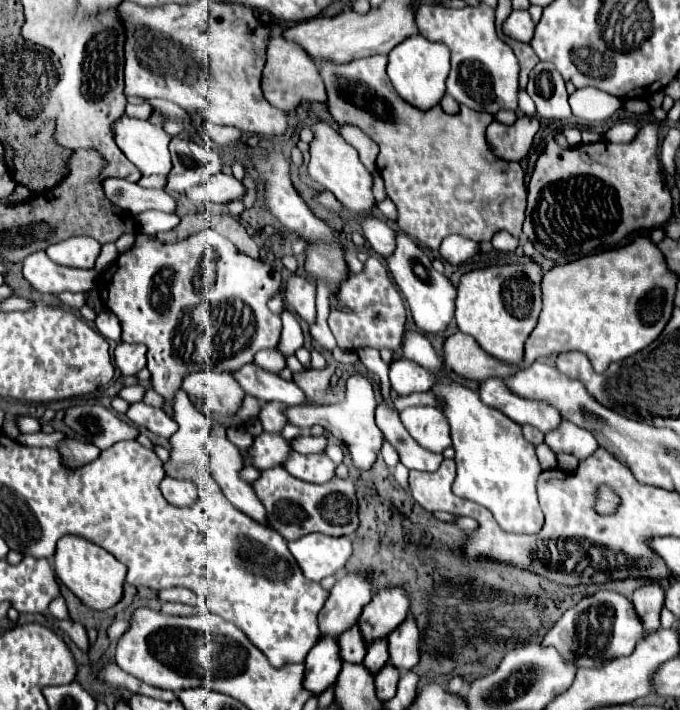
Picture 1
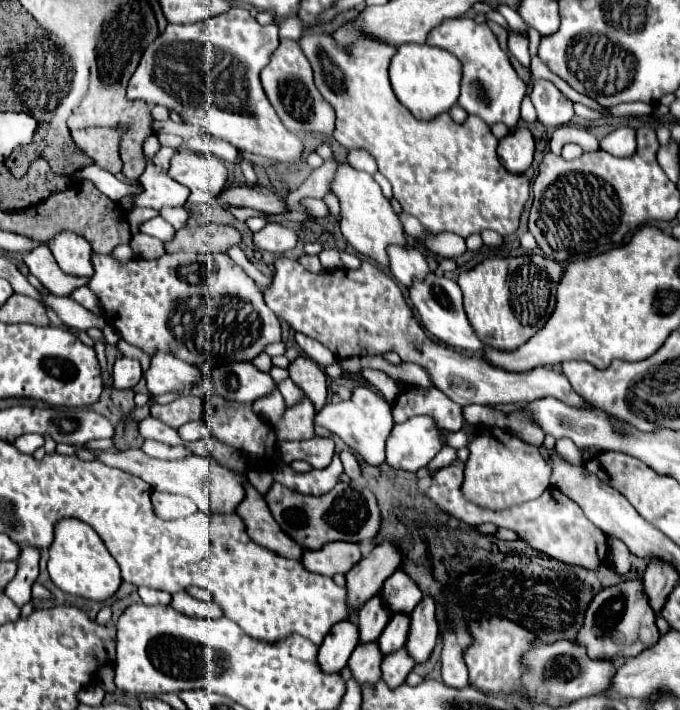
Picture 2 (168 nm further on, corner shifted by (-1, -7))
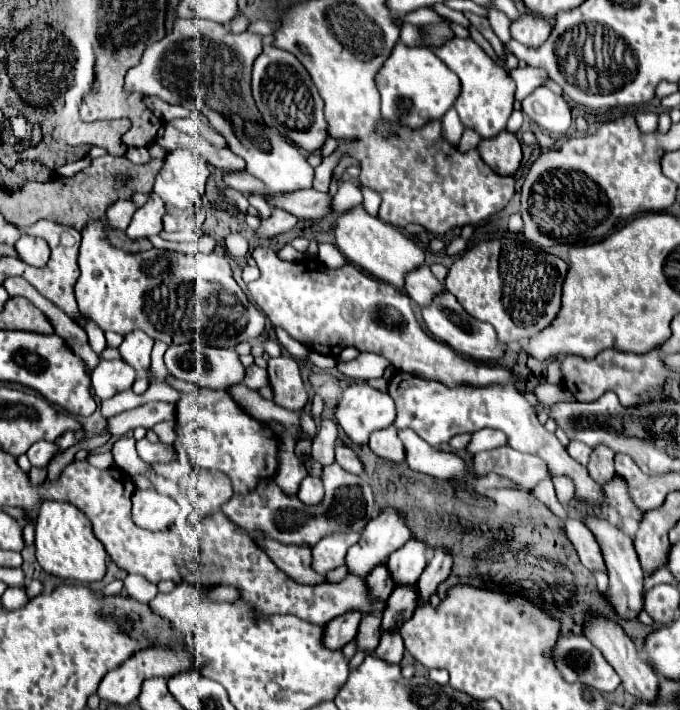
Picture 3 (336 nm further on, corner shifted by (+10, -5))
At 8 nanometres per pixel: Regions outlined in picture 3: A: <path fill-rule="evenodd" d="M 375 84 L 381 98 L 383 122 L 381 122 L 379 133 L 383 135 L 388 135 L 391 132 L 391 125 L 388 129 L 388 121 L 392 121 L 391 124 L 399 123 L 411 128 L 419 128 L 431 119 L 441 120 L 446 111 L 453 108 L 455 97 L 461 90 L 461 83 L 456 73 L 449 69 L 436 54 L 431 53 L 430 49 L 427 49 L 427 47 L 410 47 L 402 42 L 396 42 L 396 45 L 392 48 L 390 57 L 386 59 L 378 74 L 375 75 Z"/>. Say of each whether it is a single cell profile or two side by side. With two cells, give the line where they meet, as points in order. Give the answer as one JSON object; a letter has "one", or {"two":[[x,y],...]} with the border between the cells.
{"A":"one"}

